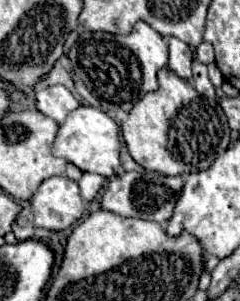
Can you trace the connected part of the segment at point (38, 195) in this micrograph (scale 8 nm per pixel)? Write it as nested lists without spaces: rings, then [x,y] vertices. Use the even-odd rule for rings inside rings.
[[[67,177],[45,179],[31,197],[35,227],[63,231],[83,215],[83,199],[75,181]]]

